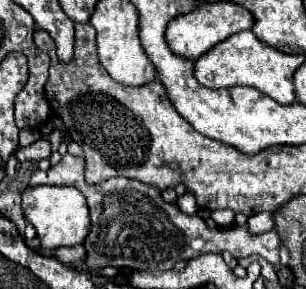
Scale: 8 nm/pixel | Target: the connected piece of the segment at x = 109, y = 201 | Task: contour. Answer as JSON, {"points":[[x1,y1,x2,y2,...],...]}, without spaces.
{"points":[[66,153,58,165,52,165,48,171,36,171,30,179,30,185,70,185,82,191,90,207,90,233,84,241,86,247,86,271,96,273,102,267,118,269,152,269,166,271,174,267,176,261,188,261,202,253,222,253,228,251,232,257,242,259,250,255,260,255,266,261,280,261,280,237,272,229,258,237,252,237,246,227,228,227,228,229,210,229,202,217,186,215,176,205,164,203,158,189,144,185,136,179,114,177,100,185,88,185,84,181,84,159,72,157]]}

